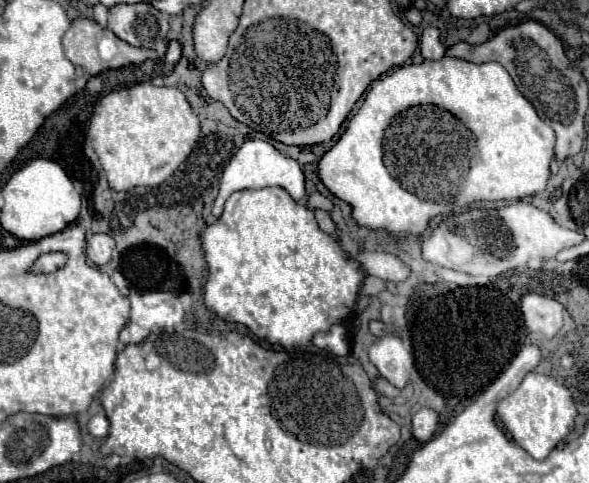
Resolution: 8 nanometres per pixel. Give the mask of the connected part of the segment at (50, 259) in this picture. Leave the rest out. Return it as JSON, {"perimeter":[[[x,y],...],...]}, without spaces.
{"perimeter":[[[48,252],[48,254],[38,256],[38,258],[36,258],[36,262],[34,262],[34,266],[32,266],[30,270],[32,270],[32,272],[36,272],[36,274],[56,272],[58,268],[62,268],[62,266],[64,266],[64,260],[66,260],[64,252]]]}

